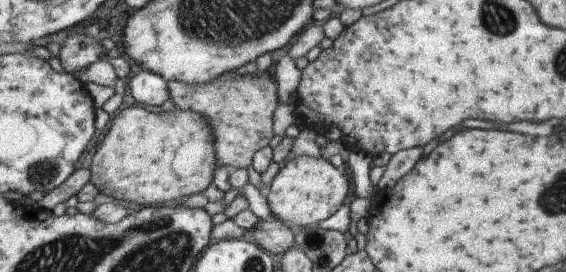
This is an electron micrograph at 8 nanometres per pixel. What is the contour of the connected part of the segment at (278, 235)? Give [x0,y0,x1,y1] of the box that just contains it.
[253,221,295,255]

